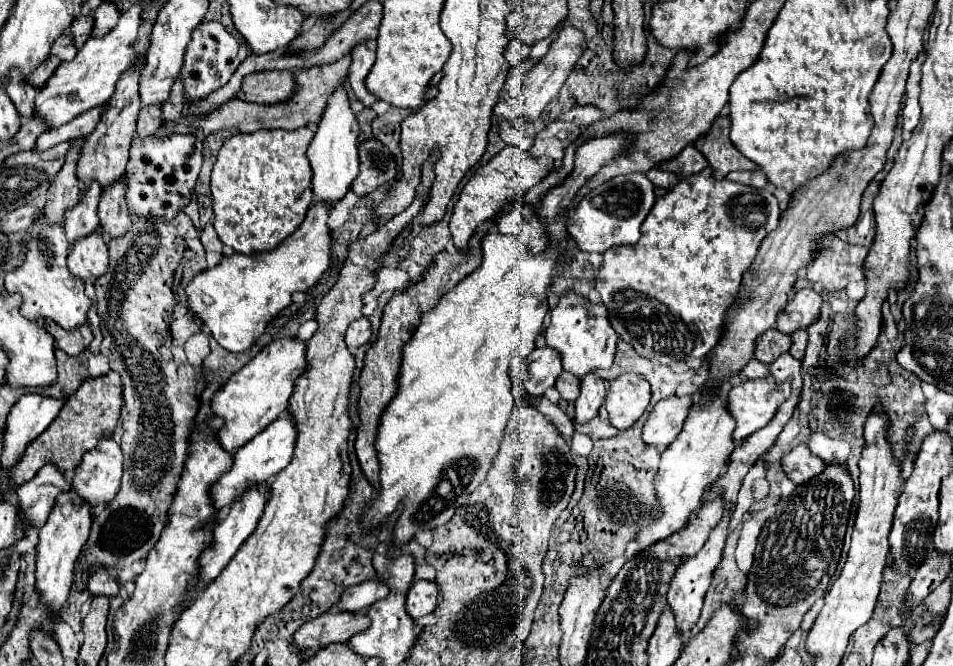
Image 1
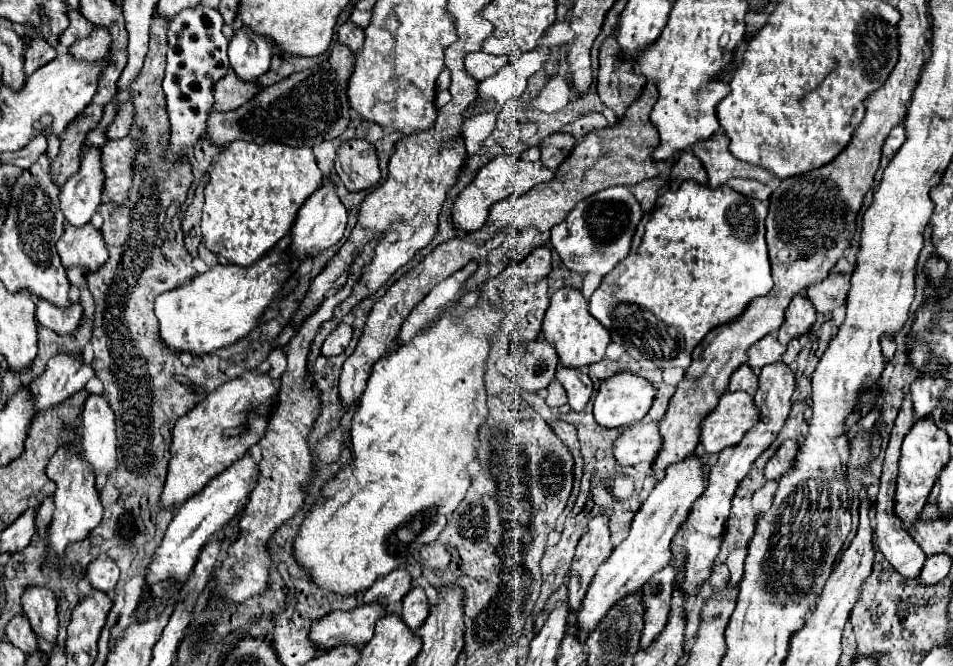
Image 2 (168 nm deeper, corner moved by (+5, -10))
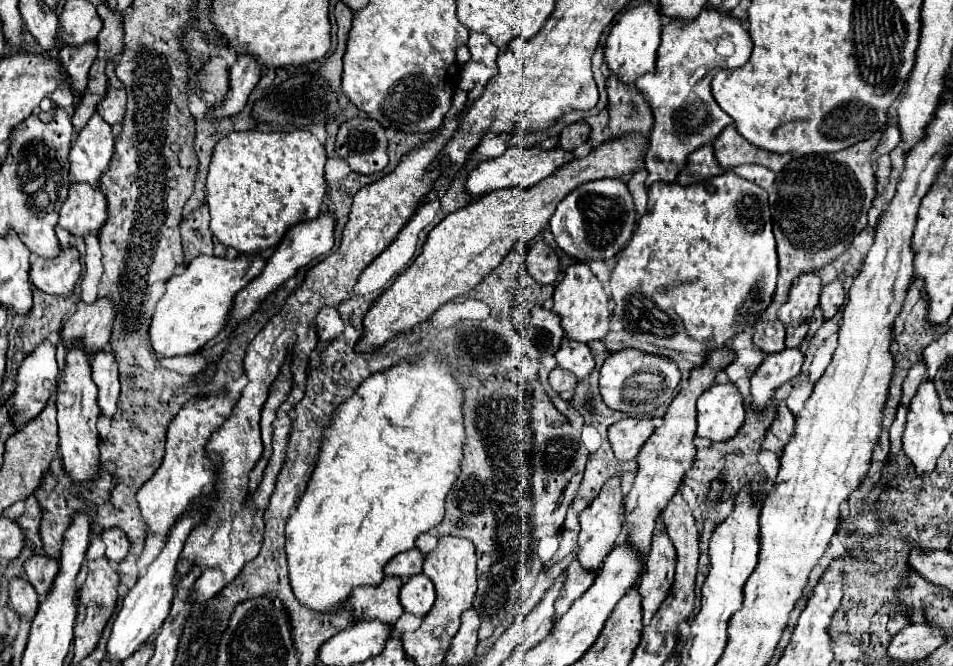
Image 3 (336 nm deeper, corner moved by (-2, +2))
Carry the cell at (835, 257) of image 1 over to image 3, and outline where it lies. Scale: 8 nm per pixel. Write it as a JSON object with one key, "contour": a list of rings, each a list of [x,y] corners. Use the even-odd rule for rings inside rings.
{"contour":[[[833,281],[833,283],[825,285],[821,291],[821,301],[819,301],[819,307],[823,311],[823,319],[825,321],[833,319],[835,313],[839,311],[839,307],[843,305],[843,301],[845,301],[845,291],[843,291],[841,281]]]}

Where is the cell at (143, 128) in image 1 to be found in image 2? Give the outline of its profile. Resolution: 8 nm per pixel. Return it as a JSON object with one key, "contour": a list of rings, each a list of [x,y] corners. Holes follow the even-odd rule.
{"contour":[[[122,103],[114,123],[106,131],[108,139],[124,139],[130,133],[132,123],[134,123],[134,105],[132,103]]]}

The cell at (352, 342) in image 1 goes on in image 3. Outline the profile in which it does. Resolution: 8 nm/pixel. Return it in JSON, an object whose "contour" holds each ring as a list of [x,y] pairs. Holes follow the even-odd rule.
{"contour":[[[323,307],[315,317],[315,327],[321,341],[331,341],[343,331],[343,319],[335,307]]]}

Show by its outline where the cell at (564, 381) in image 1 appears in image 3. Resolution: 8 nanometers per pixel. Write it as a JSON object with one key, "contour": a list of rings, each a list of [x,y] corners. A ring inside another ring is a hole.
{"contour":[[[555,367],[551,373],[549,373],[549,385],[555,389],[555,391],[573,391],[577,387],[579,379],[573,375],[573,373],[567,373],[565,369],[561,367]]]}

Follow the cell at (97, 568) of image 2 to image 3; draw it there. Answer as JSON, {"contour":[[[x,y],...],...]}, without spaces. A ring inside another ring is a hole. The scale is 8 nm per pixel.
{"contour":[[[109,527],[109,529],[103,529],[101,537],[103,537],[105,545],[107,545],[105,557],[107,557],[113,565],[117,565],[119,561],[123,561],[123,557],[125,557],[127,551],[129,551],[129,539],[127,539],[125,531],[119,529],[119,527]]]}

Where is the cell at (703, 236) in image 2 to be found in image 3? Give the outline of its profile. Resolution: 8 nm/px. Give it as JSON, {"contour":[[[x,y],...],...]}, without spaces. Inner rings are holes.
{"contour":[[[725,171],[723,175],[711,177],[709,181],[703,181],[701,185],[689,185],[683,187],[679,183],[653,183],[649,187],[649,203],[647,203],[647,213],[639,219],[639,225],[627,243],[627,247],[621,251],[617,265],[611,273],[609,279],[609,289],[615,301],[613,313],[621,319],[623,327],[631,331],[635,337],[641,337],[645,343],[653,343],[657,347],[669,347],[675,351],[691,351],[691,353],[705,353],[719,349],[731,341],[741,331],[747,331],[753,327],[773,301],[775,293],[775,283],[777,283],[777,251],[775,251],[775,237],[771,229],[771,213],[769,213],[769,203],[767,203],[767,191],[751,181],[745,181],[737,177],[733,171]]]}

